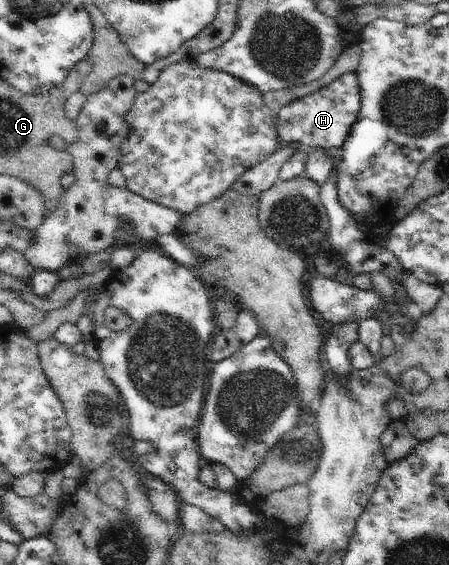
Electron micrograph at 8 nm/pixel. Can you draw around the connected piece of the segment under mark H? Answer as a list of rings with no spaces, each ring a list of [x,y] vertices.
[[[345,73],[345,75],[339,76],[335,81],[320,87],[317,91],[296,99],[291,103],[288,103],[280,109],[277,113],[278,125],[277,133],[281,141],[287,141],[287,143],[298,143],[302,147],[310,149],[324,149],[328,151],[339,152],[350,134],[354,123],[359,119],[359,110],[361,109],[361,95],[359,80],[356,73]]]

